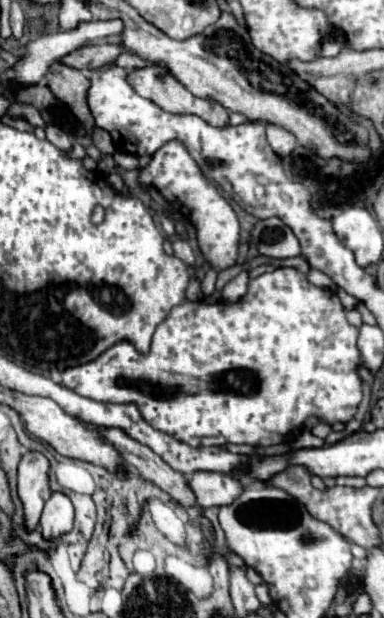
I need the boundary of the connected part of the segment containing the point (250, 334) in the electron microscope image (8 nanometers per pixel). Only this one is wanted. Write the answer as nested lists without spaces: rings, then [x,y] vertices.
[[[276,269],[272,273],[264,273],[256,279],[250,279],[248,285],[248,293],[236,301],[236,303],[226,303],[226,301],[218,301],[218,303],[206,303],[206,301],[184,301],[178,307],[174,307],[170,311],[170,315],[158,325],[154,337],[152,337],[152,345],[148,353],[140,353],[130,341],[120,341],[116,345],[112,345],[108,351],[104,351],[98,359],[86,363],[86,365],[78,365],[72,369],[66,369],[62,373],[64,377],[64,385],[68,389],[72,389],[74,393],[94,399],[98,403],[114,403],[114,405],[122,405],[122,403],[134,403],[140,411],[140,415],[154,427],[160,431],[166,431],[168,435],[192,445],[192,447],[210,447],[210,445],[228,445],[228,443],[248,443],[254,447],[268,447],[268,445],[276,445],[282,443],[286,437],[290,437],[294,431],[298,431],[302,427],[302,423],[308,417],[316,417],[328,425],[334,423],[348,423],[360,401],[362,401],[362,379],[358,375],[358,367],[362,365],[360,359],[360,351],[356,347],[356,339],[358,339],[358,327],[350,325],[346,319],[346,311],[338,299],[338,295],[330,289],[320,289],[312,283],[306,281],[304,273],[296,271],[296,269]]]

